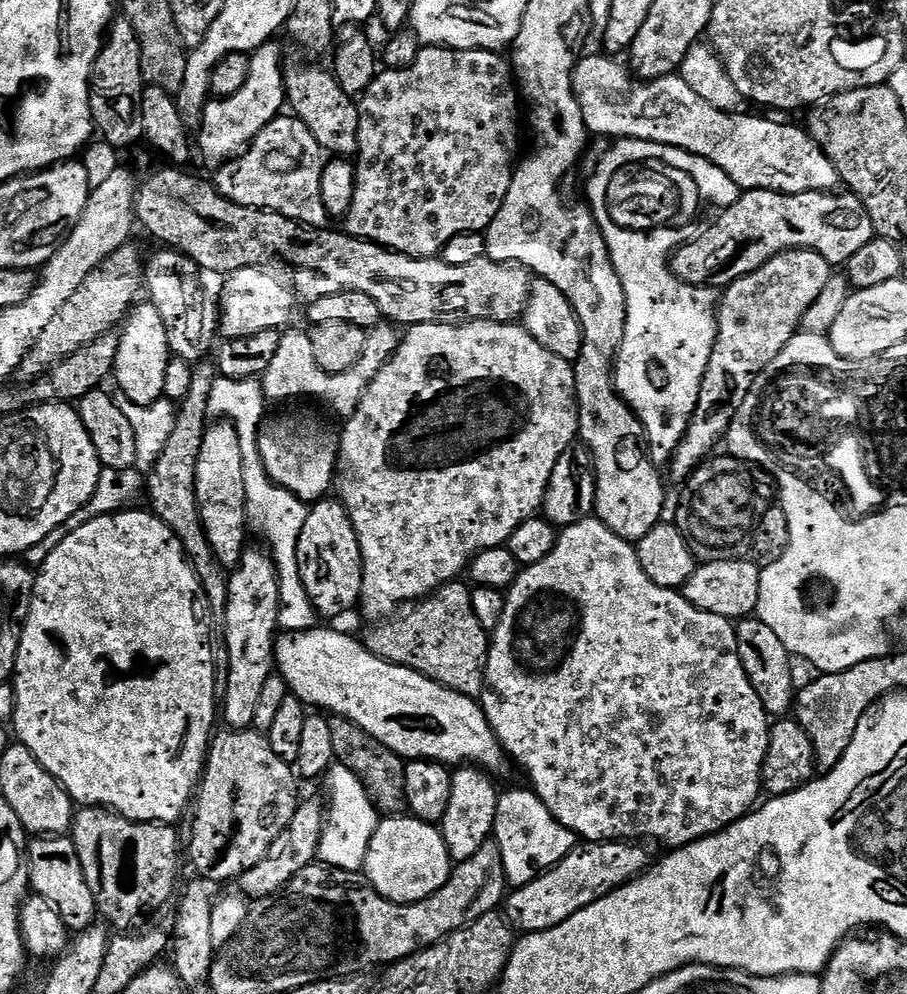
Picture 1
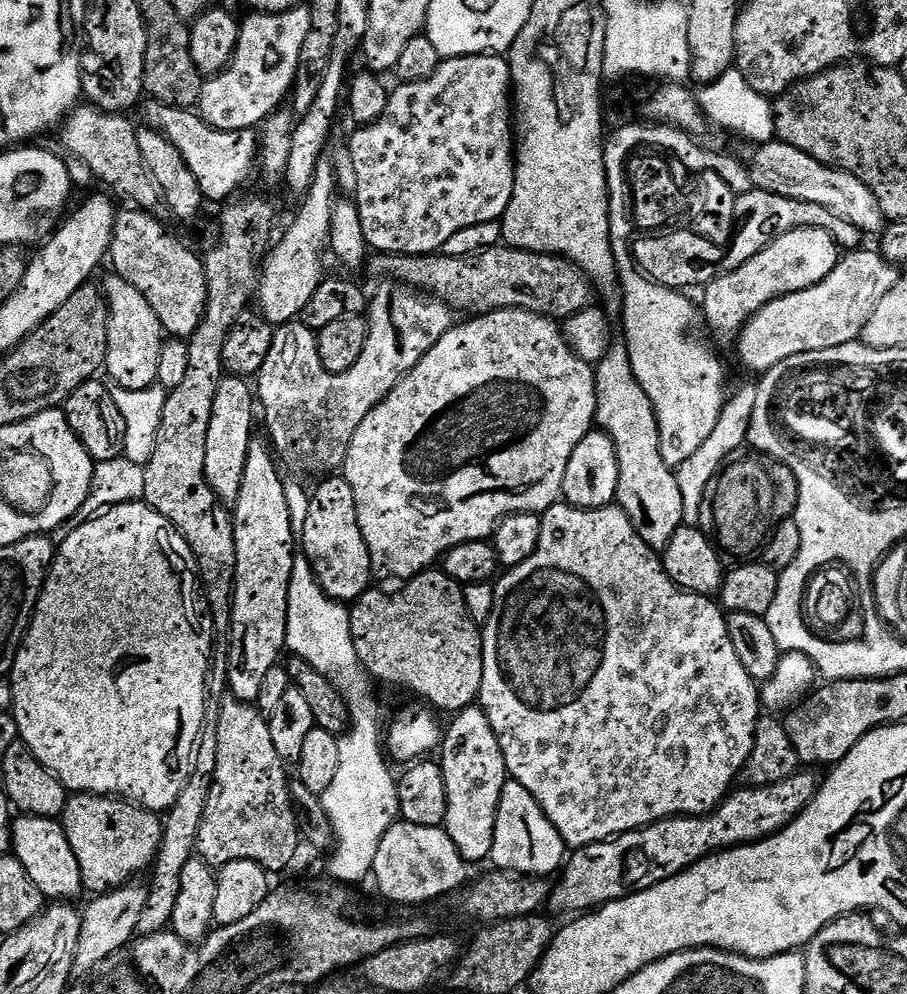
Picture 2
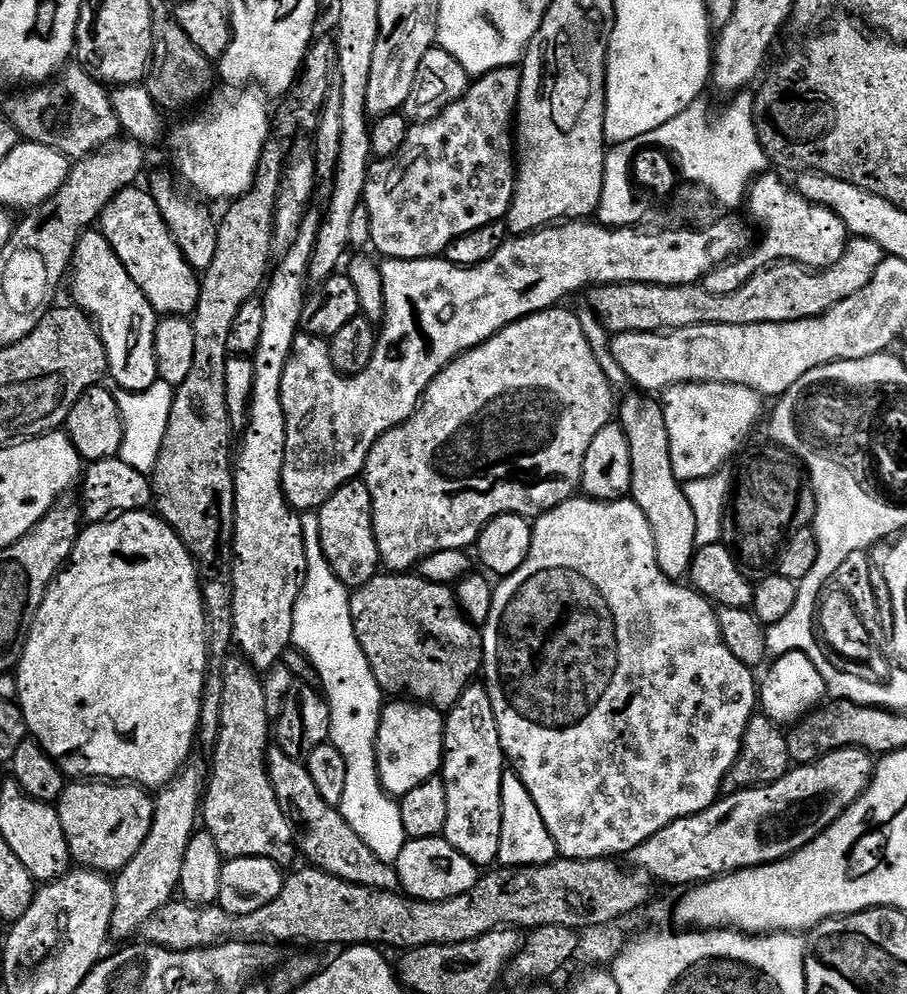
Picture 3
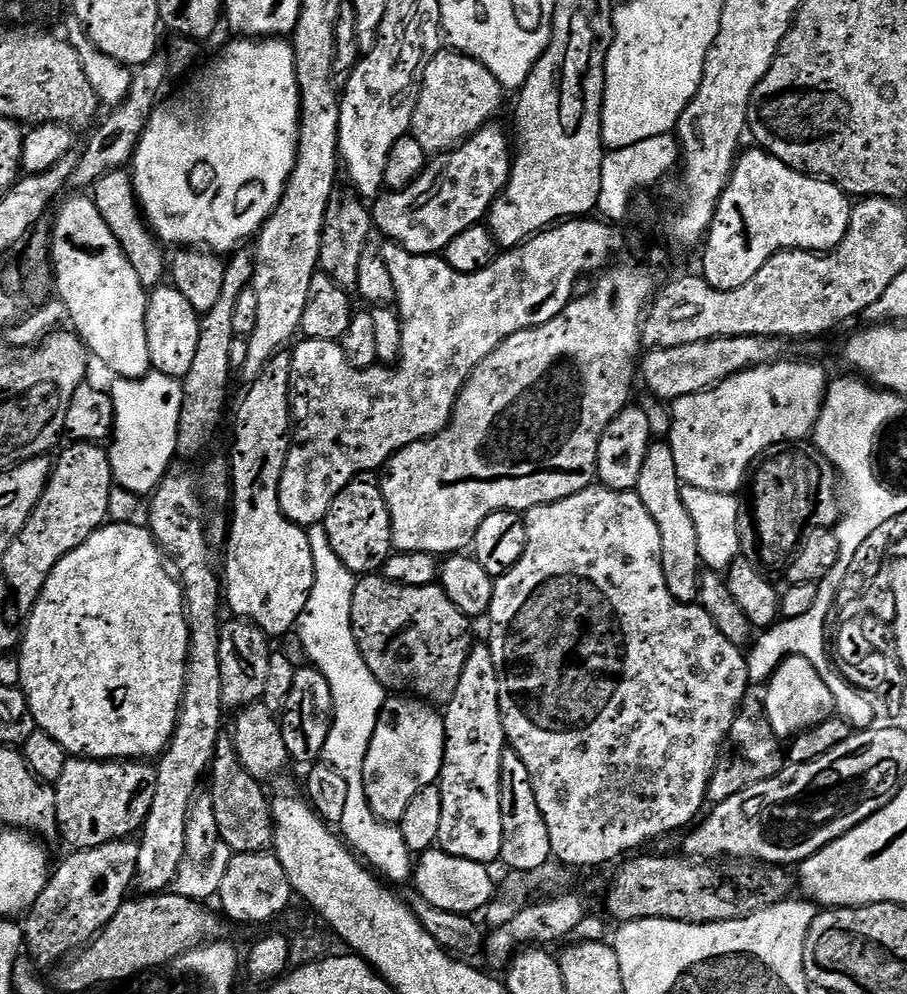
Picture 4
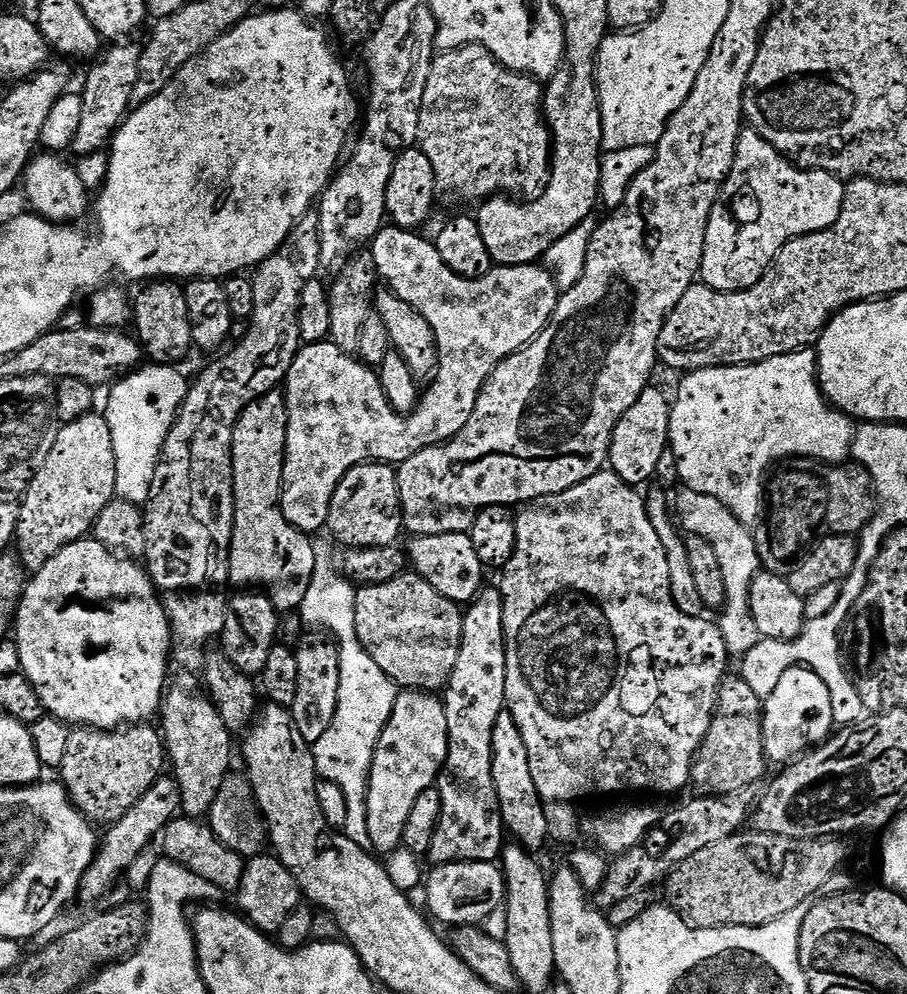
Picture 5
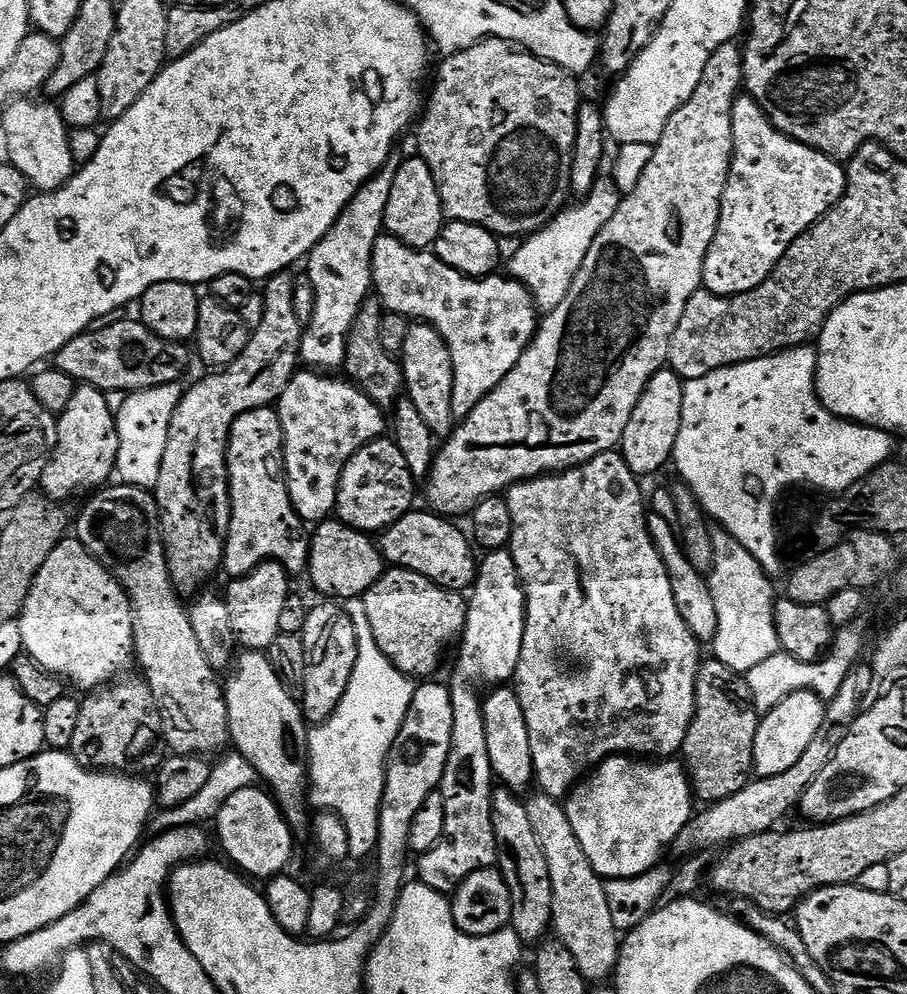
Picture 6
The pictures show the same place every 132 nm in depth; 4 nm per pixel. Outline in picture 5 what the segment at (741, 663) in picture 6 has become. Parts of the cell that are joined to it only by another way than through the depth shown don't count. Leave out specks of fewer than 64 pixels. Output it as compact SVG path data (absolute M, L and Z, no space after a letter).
M687 486L681 489L674 496L675 515L685 533L706 538L718 553L718 562L722 562L722 574L726 577L726 602L718 617L720 633L728 647L729 657L741 658L762 639L750 608L751 586L762 571L757 537L752 537L753 529L743 524L718 498Z

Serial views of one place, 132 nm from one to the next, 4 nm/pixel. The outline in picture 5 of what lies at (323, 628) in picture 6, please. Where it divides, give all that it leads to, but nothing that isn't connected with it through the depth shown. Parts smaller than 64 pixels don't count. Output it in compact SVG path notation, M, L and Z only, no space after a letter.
M308 630L294 651L298 658L298 694L294 694L290 711L298 730L302 730L302 738L314 745L326 730L330 730L330 722L334 722L334 714L338 710L340 645L336 643L335 636L323 630Z

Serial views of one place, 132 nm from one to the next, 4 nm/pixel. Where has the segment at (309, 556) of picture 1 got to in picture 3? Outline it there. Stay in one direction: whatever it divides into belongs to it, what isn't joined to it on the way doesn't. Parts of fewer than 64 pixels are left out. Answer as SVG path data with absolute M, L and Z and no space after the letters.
M363 479L346 482L318 509L320 545L330 562L330 570L349 590L366 586L381 571L378 542L372 529L372 499Z

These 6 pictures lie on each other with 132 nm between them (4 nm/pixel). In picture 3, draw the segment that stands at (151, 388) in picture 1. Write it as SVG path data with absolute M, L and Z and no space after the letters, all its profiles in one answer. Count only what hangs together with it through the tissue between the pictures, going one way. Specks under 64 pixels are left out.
M89 230L80 237L76 243L76 253L72 256L70 284L72 280L72 296L75 307L82 309L92 317L95 326L100 331L100 337L106 350L108 359L107 375L112 376L119 389L130 392L145 391L157 382L156 356L155 356L155 330L158 323L158 314L146 302L146 294L134 286L134 278L126 274L126 266L114 254L110 242L99 230Z

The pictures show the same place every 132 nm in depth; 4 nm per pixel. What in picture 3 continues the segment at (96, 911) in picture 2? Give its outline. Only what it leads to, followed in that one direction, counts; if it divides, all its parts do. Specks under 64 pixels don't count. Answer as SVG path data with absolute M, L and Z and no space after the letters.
M185 766L170 783L155 793L156 809L146 842L140 852L115 877L114 908L110 932L113 937L127 941L141 931L150 917L164 904L171 904L180 887L182 858L193 832L198 828L198 817L202 812L202 793L206 788L205 773Z

